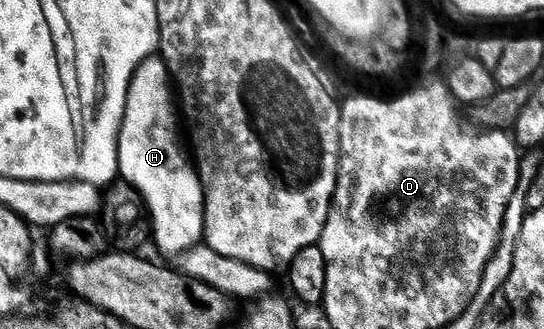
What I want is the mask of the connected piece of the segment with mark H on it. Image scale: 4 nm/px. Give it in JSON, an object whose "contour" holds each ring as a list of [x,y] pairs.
{"contour":[[[152,58],[143,60],[141,66],[133,74],[131,85],[127,91],[127,105],[123,114],[123,125],[119,131],[119,176],[126,183],[129,183],[139,191],[139,195],[143,197],[146,215],[149,217],[149,228],[153,233],[153,244],[160,248],[167,256],[182,257],[184,252],[189,252],[194,248],[200,247],[201,241],[204,239],[203,234],[203,184],[199,180],[199,173],[193,167],[192,161],[189,159],[188,149],[179,141],[179,128],[181,132],[181,120],[177,115],[177,104],[173,99],[173,81],[171,73],[167,71],[167,64],[162,58]]]}

